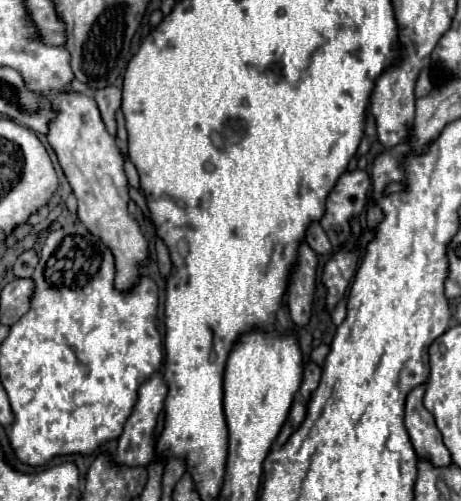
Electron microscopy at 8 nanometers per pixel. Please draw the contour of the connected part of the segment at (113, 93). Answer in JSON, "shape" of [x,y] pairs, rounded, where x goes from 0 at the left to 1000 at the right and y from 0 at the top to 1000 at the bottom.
{"shape":[[[236,170],[228,178],[210,178],[206,182],[206,202],[215,210],[219,222],[219,238],[232,253],[232,261],[249,273],[254,269],[254,253],[249,253],[249,222],[262,214],[262,178],[249,170]]]}

